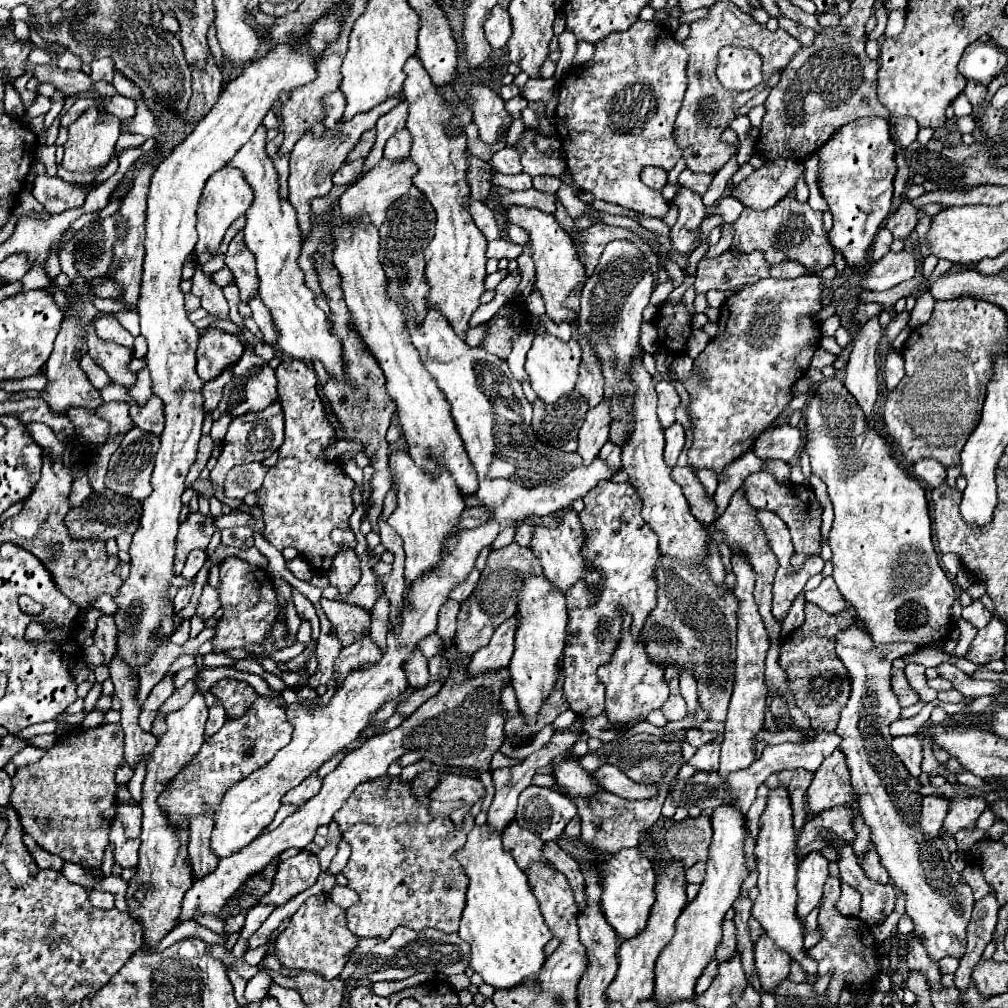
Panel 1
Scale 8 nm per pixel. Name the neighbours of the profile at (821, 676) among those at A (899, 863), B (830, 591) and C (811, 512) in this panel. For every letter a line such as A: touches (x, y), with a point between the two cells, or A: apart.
A: touches (846, 670)
B: touches (826, 609)
C: apart

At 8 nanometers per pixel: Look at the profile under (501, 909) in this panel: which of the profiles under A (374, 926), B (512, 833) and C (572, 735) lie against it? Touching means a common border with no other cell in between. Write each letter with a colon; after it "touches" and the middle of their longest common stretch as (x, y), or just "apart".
A: touches (466, 874)
B: touches (510, 854)
C: touches (493, 829)

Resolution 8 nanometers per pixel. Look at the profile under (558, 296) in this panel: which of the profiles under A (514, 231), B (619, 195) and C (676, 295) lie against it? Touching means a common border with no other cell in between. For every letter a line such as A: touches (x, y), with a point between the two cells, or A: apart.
A: touches (522, 228)
B: apart
C: apart

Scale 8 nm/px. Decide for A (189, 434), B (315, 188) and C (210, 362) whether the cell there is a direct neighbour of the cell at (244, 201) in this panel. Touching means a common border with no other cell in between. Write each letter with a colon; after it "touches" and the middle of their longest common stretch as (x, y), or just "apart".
A: touches (198, 205)
B: apart
C: apart

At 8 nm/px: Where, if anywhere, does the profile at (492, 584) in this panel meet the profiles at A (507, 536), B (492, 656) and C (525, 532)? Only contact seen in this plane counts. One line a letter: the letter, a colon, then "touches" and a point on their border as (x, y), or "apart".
A: touches (503, 546)
B: touches (492, 634)
C: touches (520, 545)

